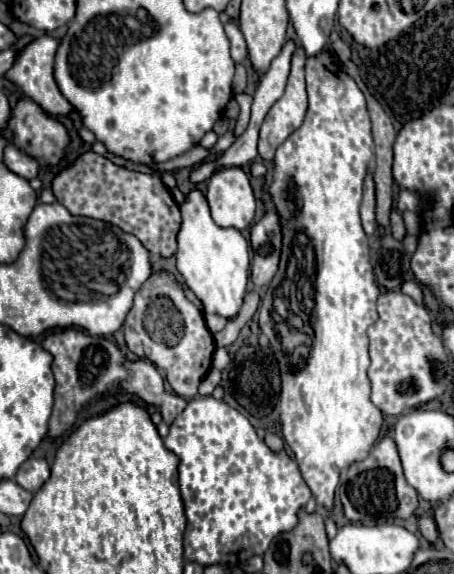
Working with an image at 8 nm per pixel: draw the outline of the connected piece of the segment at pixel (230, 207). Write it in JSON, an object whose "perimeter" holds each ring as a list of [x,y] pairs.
{"perimeter":[[[224,167],[208,181],[206,199],[212,219],[222,227],[244,229],[254,219],[256,199],[246,173],[240,167]]]}

